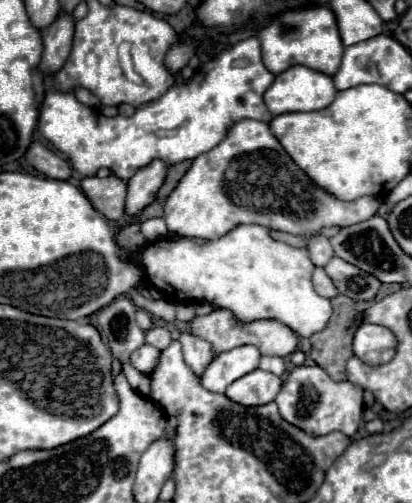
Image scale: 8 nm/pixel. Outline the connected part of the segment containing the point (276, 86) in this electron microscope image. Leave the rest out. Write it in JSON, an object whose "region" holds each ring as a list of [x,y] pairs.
{"region":[[[298,64],[298,66],[290,66],[288,70],[284,70],[276,76],[274,84],[264,94],[264,102],[268,104],[268,110],[272,112],[272,116],[286,114],[286,112],[312,112],[312,110],[326,108],[334,100],[336,92],[338,90],[334,86],[332,76]]]}

